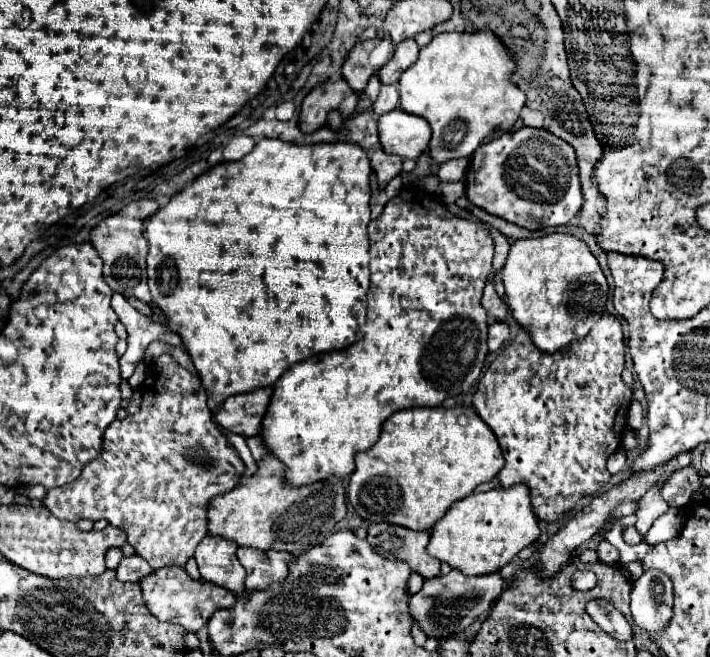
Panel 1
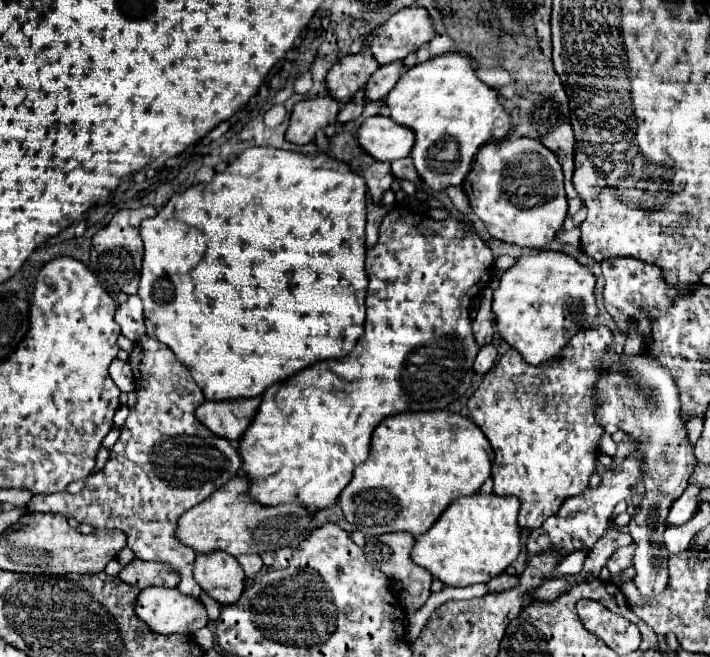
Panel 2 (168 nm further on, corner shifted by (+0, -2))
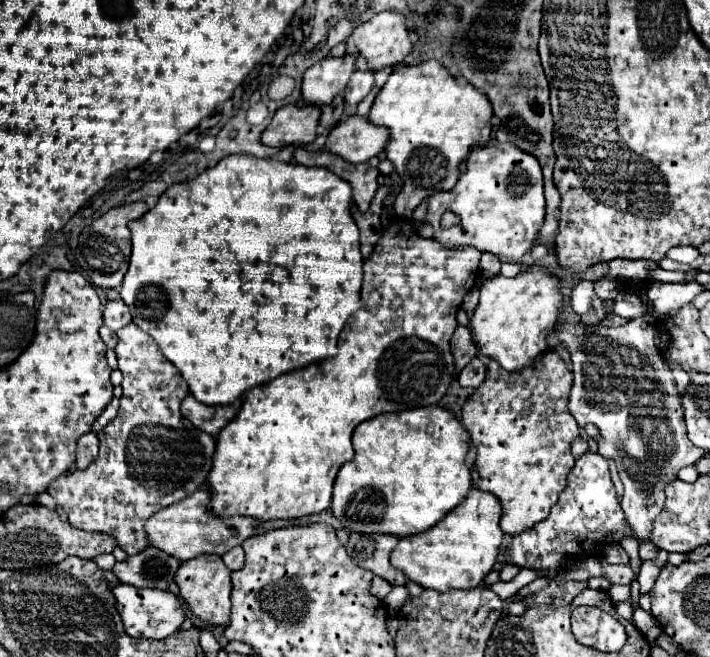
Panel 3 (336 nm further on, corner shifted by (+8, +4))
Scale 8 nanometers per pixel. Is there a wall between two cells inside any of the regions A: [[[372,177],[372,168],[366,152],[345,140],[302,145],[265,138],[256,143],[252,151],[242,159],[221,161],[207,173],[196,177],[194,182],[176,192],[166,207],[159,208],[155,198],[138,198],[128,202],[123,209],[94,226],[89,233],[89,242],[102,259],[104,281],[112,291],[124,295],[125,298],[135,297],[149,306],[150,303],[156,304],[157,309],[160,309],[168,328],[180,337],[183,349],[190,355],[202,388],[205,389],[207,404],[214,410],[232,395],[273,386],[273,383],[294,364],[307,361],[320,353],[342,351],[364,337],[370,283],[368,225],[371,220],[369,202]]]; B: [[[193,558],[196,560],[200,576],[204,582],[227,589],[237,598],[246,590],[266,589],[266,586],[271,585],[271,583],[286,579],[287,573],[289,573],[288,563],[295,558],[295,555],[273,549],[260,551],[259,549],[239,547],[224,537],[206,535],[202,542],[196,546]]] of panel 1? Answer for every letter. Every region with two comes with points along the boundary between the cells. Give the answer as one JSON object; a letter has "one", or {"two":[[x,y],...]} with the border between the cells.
{"A":{"two":[[159,208],[142,224],[142,234],[147,241],[146,281],[153,303]]},"B":{"two":[[239,547],[235,554],[245,570],[244,583],[246,589]]}}

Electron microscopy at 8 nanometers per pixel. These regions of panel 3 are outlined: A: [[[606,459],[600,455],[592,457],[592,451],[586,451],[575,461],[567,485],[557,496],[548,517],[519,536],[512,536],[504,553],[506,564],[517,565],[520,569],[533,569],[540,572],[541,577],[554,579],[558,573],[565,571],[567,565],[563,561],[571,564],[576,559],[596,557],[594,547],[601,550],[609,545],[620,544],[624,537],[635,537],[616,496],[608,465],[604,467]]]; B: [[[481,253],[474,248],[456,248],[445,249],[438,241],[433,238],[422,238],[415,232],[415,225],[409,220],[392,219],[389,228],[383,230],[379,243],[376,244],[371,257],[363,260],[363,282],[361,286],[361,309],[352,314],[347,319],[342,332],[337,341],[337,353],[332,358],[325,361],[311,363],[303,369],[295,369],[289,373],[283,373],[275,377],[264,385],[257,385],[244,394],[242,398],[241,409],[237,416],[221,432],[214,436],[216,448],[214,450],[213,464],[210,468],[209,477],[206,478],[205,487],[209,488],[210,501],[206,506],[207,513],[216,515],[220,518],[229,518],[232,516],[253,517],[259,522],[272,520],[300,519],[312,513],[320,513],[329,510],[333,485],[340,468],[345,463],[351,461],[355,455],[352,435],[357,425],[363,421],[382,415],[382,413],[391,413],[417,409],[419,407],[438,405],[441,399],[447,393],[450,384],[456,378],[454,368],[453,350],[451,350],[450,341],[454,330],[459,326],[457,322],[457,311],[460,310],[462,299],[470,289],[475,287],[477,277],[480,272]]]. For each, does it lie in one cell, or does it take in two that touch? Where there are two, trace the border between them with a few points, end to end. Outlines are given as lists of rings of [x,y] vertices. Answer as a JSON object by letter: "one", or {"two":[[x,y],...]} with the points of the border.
{"A":"one","B":"one"}

